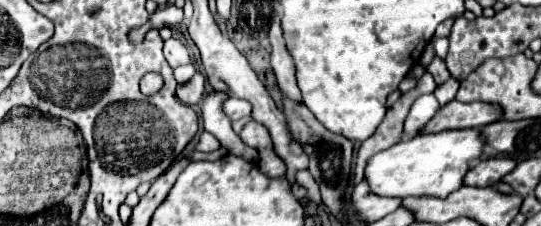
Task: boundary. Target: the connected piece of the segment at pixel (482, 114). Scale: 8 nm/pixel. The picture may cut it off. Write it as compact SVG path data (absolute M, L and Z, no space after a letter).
M451 101L439 109L439 113L427 123L427 127L423 131L439 133L439 131L447 131L447 129L475 127L475 125L461 125L461 123L483 123L481 127L487 127L499 119L503 119L503 109L499 109L499 105L487 105L483 101L479 101L479 103Z

